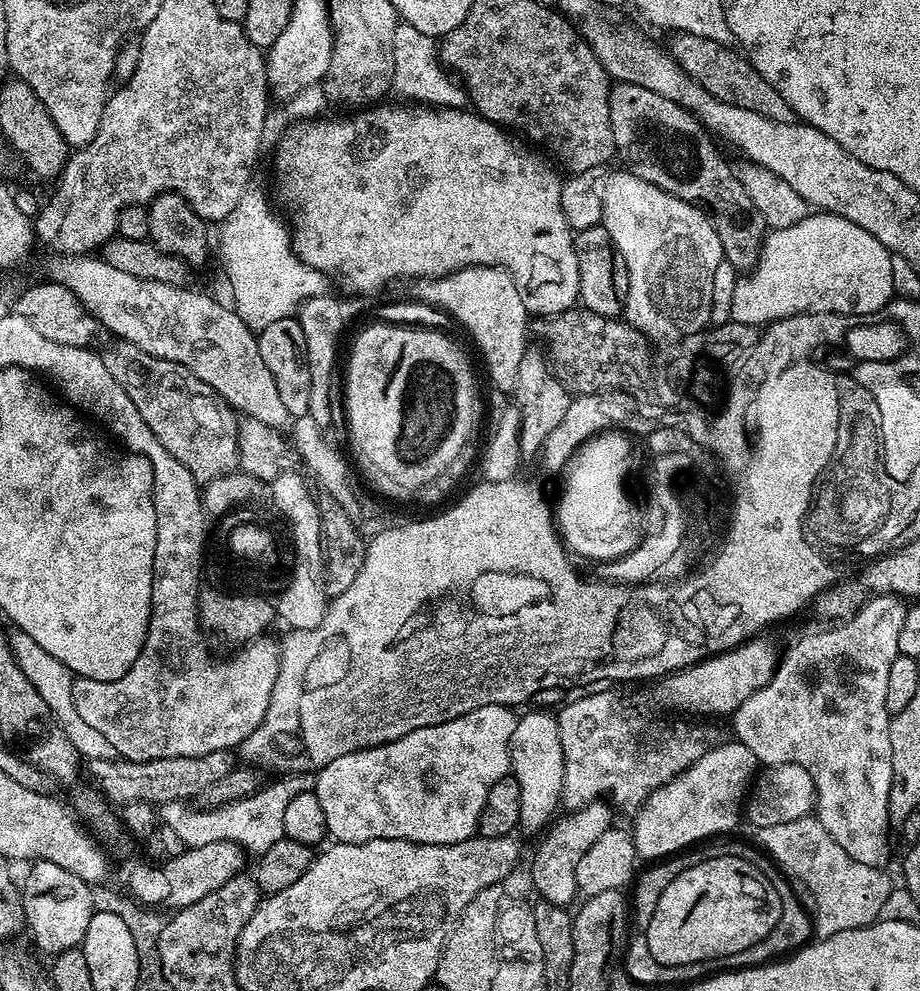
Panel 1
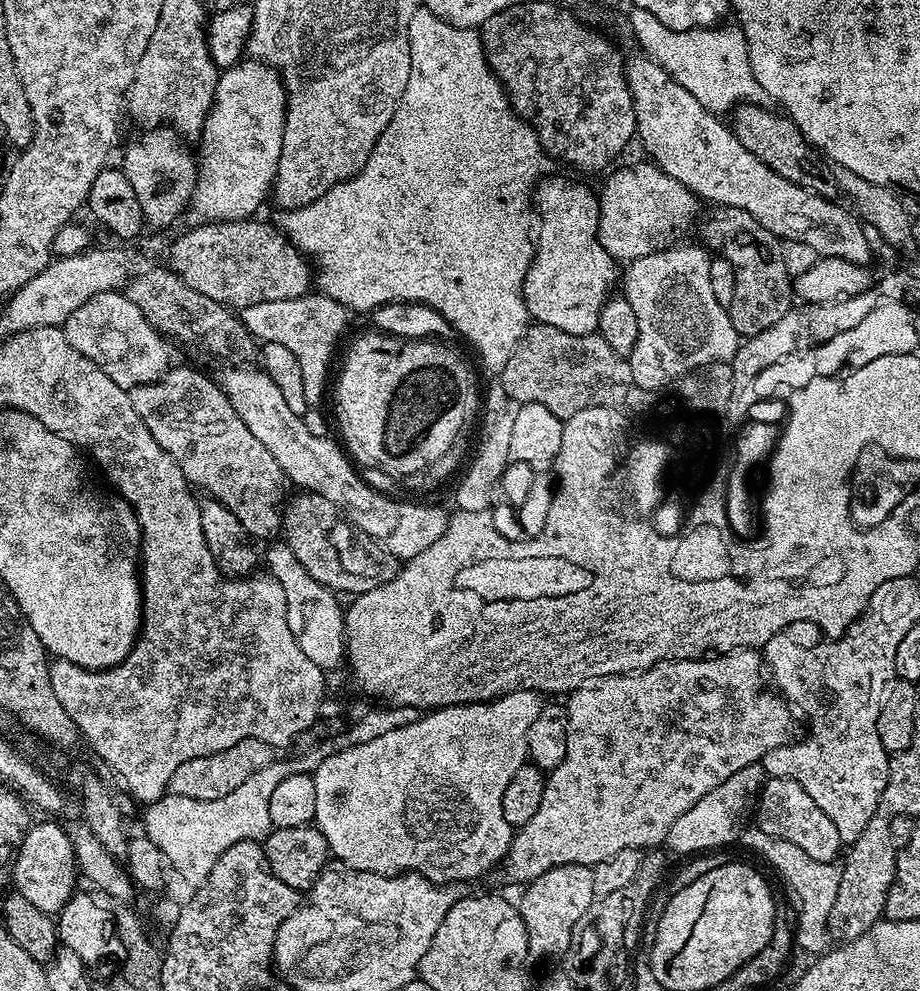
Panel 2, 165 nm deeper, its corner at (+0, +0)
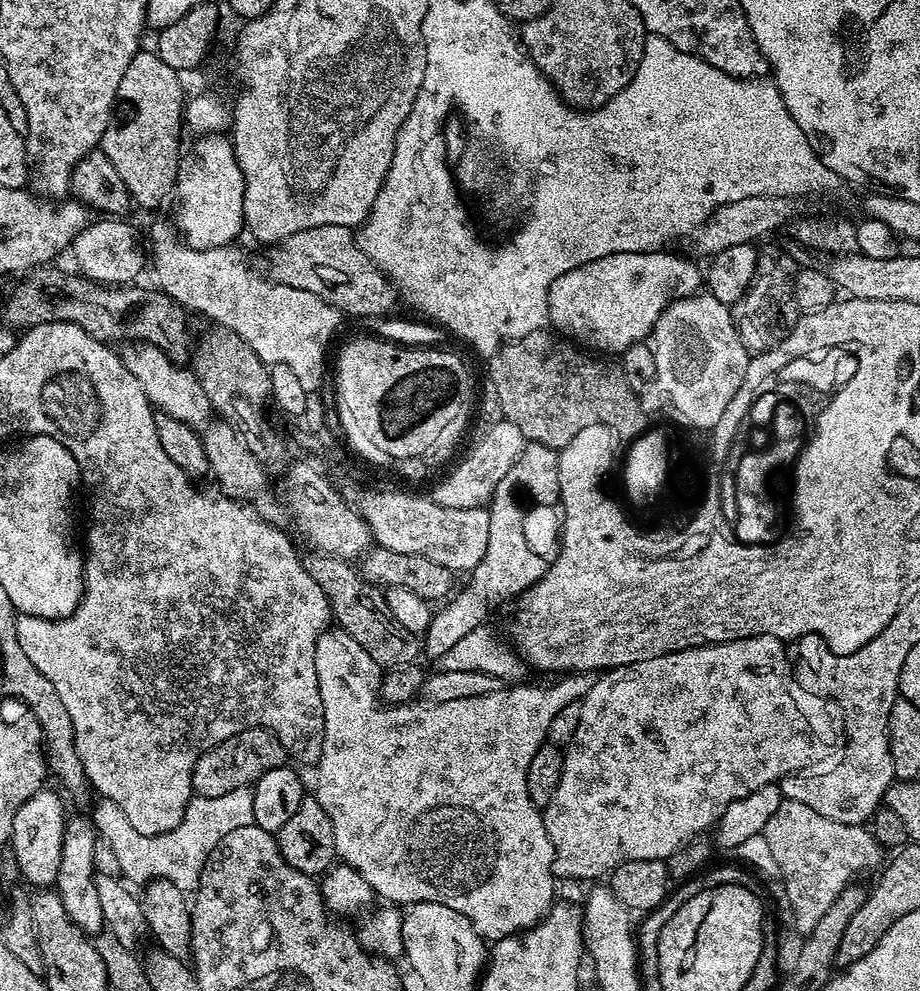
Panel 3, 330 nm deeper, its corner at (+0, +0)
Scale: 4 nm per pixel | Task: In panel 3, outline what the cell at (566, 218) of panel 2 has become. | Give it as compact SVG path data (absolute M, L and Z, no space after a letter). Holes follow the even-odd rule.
M672 250L610 254L606 258L598 258L594 262L578 266L556 279L548 291L548 324L561 337L593 353L619 354L632 344L647 341L651 337L652 327L658 322L658 318L664 313L664 308L677 293L696 294L701 291L701 288L701 265L699 268L694 261L687 260L684 256L675 256Z

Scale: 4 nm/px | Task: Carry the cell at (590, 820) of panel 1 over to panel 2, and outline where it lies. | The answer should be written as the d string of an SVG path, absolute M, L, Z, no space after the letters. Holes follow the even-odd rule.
M567 864L546 870L546 874L538 874L538 878L528 881L521 892L524 893L518 899L518 907L526 926L529 953L533 957L563 957L572 946L572 931L574 926L578 926L578 918L582 918L597 899L592 868L586 864Z

